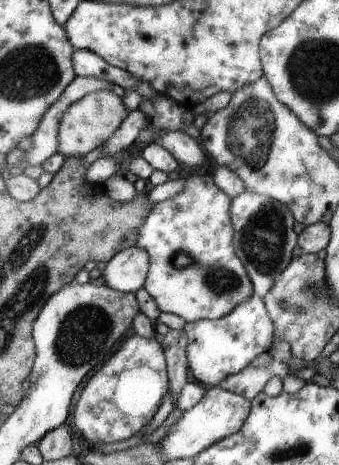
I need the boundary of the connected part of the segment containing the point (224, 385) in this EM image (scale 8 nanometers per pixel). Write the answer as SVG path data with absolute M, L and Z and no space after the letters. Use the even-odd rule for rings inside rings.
M271 356L267 366L254 367L249 365L238 373L226 376L216 386L220 386L222 390L243 395L244 398L252 400L257 394L264 391L266 382L272 376L280 376L280 378L284 379L288 375L290 375L288 365Z

